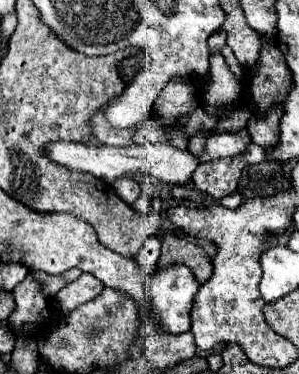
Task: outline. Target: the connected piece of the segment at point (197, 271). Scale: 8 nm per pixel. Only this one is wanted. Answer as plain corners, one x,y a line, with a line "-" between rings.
165,233
161,239
161,257
157,267
165,269
175,263
189,267
199,283
205,283
213,273
213,265
201,247
185,241
175,233

